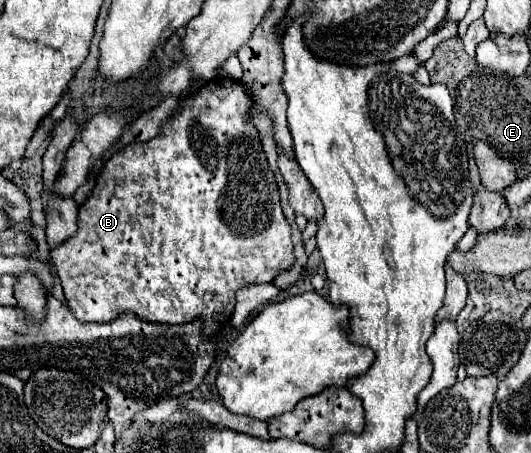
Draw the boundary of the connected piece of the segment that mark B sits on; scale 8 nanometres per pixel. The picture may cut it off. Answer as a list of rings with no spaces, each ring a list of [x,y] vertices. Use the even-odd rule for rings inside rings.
[[[231,78],[211,80],[205,86],[201,86],[197,92],[189,94],[179,104],[177,112],[163,124],[163,128],[159,130],[159,134],[155,138],[151,138],[147,142],[129,144],[111,156],[111,160],[99,172],[93,192],[79,206],[77,232],[73,236],[69,236],[63,244],[59,244],[55,250],[51,250],[51,260],[57,268],[59,278],[61,278],[61,286],[63,286],[67,304],[77,320],[81,320],[81,322],[111,322],[117,316],[121,316],[123,312],[133,312],[141,320],[163,322],[163,324],[185,324],[185,322],[203,318],[205,334],[213,334],[229,322],[233,306],[235,306],[235,292],[239,288],[257,284],[257,282],[273,282],[279,272],[285,272],[295,264],[291,226],[285,220],[285,214],[281,210],[275,174],[273,174],[271,166],[267,164],[265,152],[259,142],[259,132],[253,124],[253,114],[249,112],[249,108],[253,108],[253,102],[249,102],[249,92],[245,92],[245,86],[239,80],[231,80]]]

